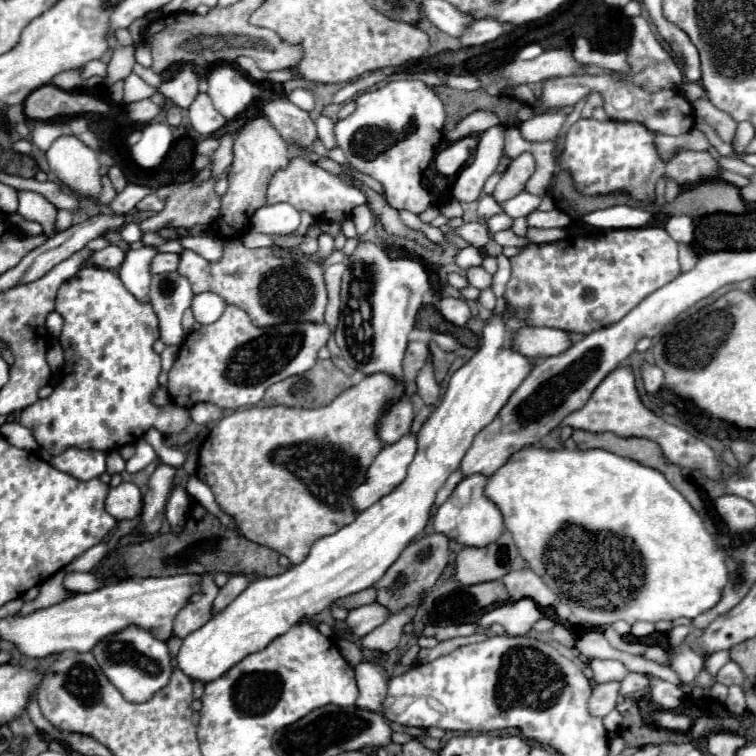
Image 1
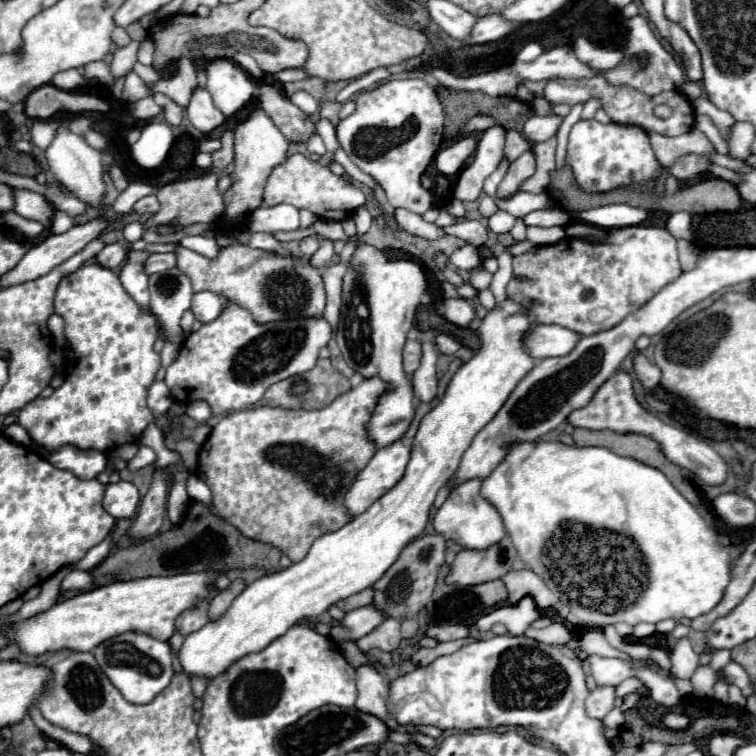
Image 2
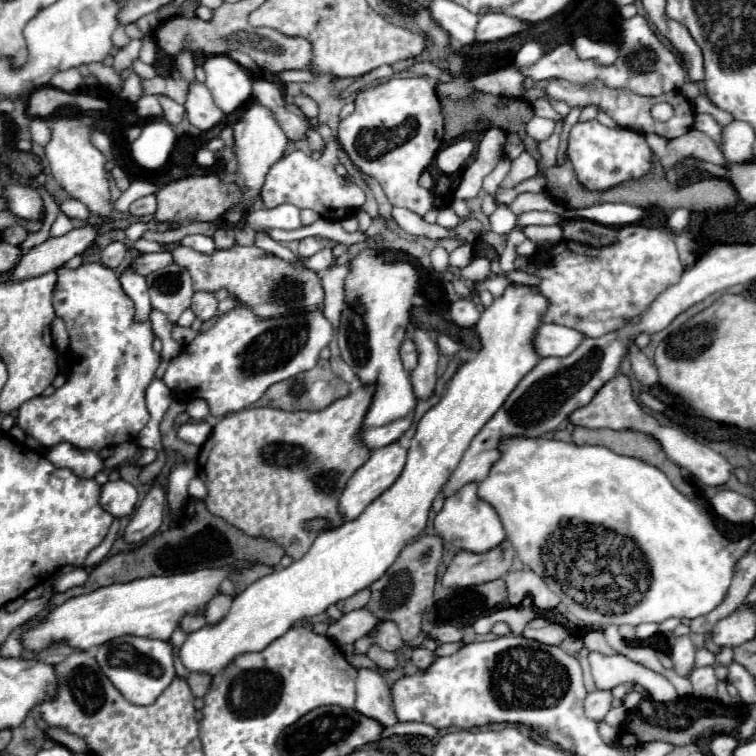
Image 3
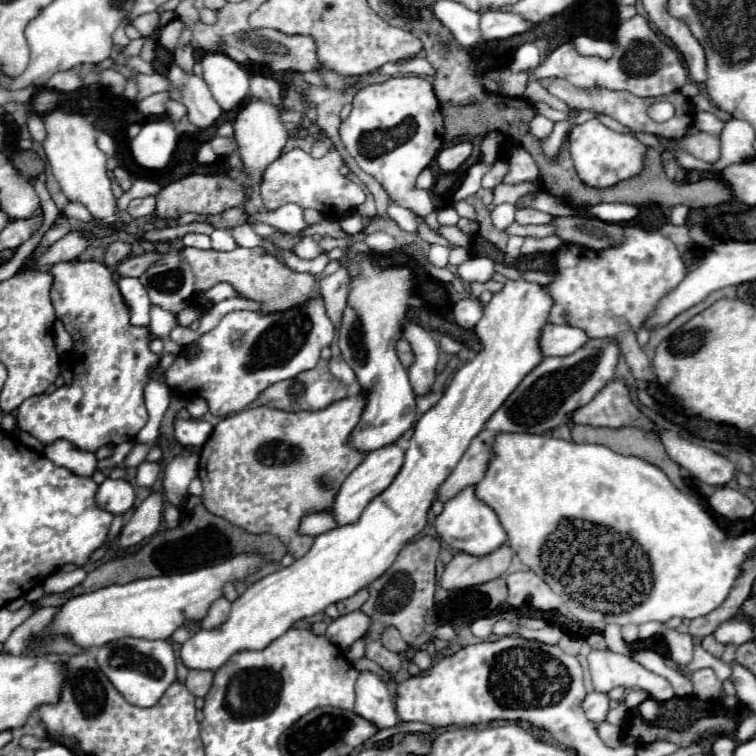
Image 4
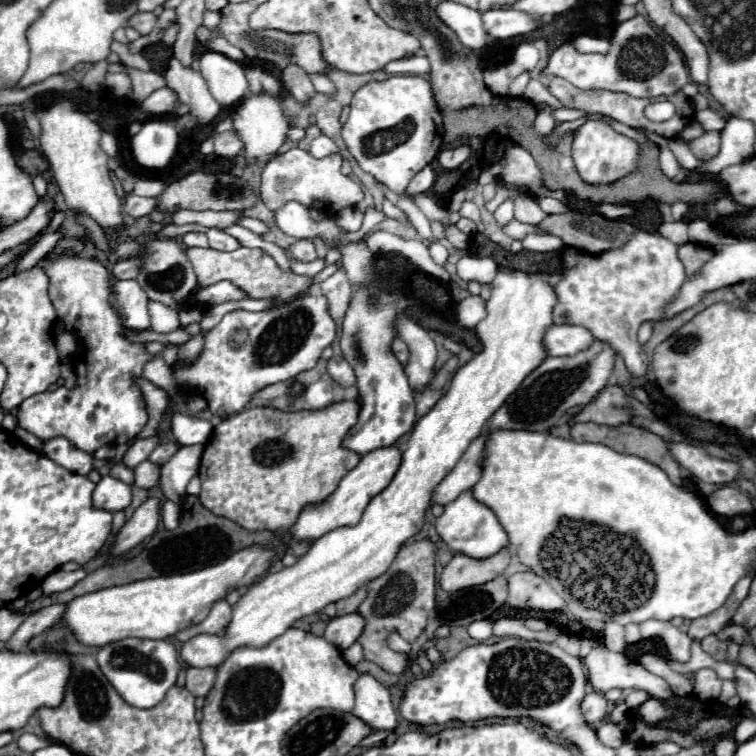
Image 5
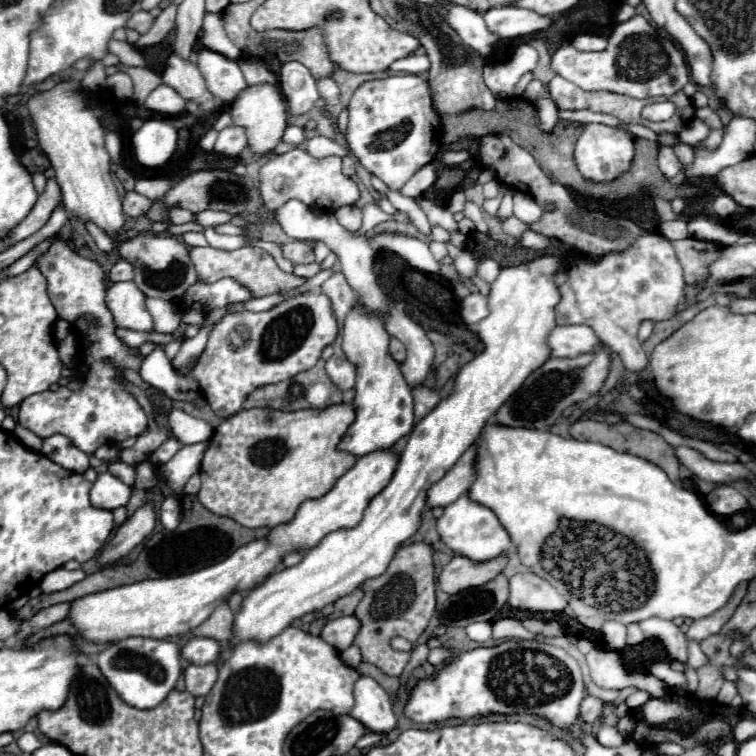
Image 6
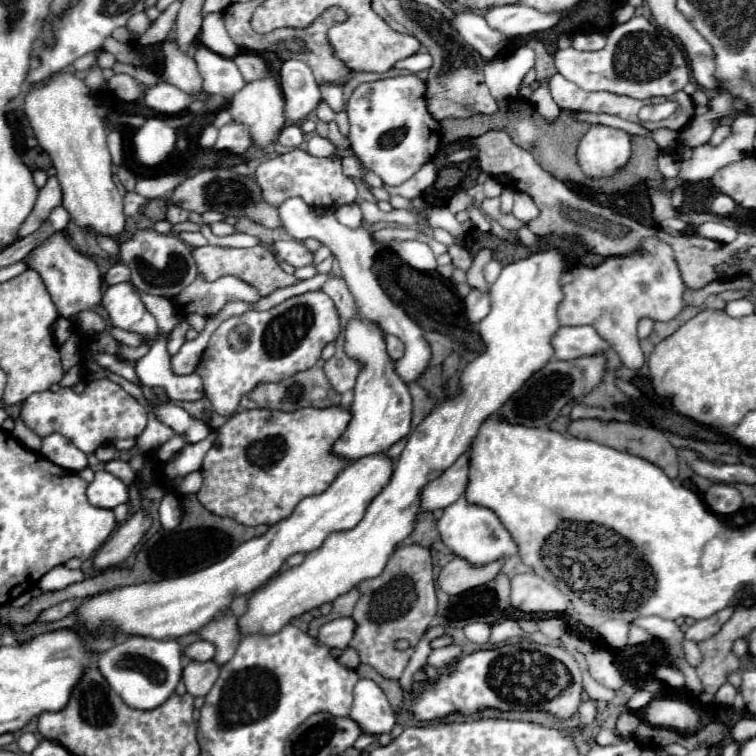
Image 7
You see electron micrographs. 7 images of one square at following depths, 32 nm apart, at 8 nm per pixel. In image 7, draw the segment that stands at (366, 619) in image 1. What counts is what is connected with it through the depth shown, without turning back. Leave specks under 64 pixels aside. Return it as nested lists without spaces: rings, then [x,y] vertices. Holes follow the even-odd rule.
[[[336,618],[336,620],[330,620],[326,622],[320,632],[318,632],[318,640],[322,644],[328,644],[330,648],[348,648],[352,636],[356,632],[356,622],[354,618]]]

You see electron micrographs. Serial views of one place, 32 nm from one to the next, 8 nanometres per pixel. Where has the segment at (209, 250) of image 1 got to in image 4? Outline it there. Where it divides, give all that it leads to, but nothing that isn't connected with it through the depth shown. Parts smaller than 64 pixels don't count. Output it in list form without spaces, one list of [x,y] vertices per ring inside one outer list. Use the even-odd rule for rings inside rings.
[[[186,234],[182,238],[182,246],[192,246],[192,248],[198,248],[198,250],[212,250],[212,242],[204,234]]]

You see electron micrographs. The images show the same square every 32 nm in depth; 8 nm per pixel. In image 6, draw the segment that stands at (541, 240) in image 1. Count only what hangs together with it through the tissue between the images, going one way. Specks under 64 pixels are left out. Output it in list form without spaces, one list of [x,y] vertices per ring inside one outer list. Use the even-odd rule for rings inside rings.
[[[514,216],[508,218],[508,220],[504,220],[504,232],[510,234],[510,236],[514,236],[516,240],[520,240],[526,230],[530,230],[530,226],[524,224],[524,222],[520,222],[520,220],[514,218]]]

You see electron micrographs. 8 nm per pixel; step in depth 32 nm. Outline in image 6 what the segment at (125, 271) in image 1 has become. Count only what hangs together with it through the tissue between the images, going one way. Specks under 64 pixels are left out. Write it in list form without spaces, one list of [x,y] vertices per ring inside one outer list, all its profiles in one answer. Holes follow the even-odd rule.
[[[134,282],[110,284],[106,304],[118,326],[140,332],[154,330],[152,316],[146,310],[146,296]]]

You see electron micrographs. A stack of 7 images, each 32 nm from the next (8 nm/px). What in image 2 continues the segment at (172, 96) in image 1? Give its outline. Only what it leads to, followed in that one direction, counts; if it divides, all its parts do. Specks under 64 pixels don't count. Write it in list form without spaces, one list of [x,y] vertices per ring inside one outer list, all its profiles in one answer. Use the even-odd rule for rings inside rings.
[[[178,60],[178,74],[176,76],[166,78],[166,80],[162,78],[156,84],[152,84],[152,92],[166,94],[182,108],[188,106],[196,88],[198,88],[198,80],[196,80],[196,68],[194,68],[192,60]]]

